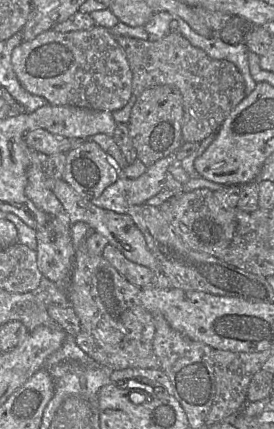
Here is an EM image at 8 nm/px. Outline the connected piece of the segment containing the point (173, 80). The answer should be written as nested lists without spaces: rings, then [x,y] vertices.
[[[172,21],[172,32],[157,41],[125,36],[114,38],[124,52],[132,72],[132,94],[137,98],[144,90],[159,85],[178,88],[183,99],[182,140],[200,143],[217,132],[224,120],[247,96],[245,81],[234,63],[210,58],[177,32],[177,27],[178,23]]]

